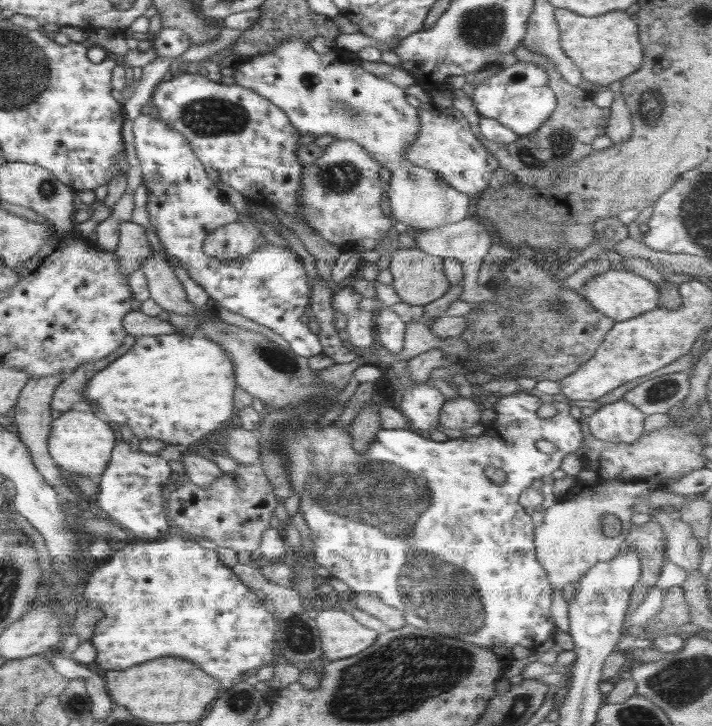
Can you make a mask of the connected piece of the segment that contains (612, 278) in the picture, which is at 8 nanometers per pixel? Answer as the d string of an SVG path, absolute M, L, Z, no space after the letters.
M609 270L598 276L590 277L582 286L582 296L598 312L605 314L615 322L636 318L648 310L661 308L659 304L660 293L658 286L647 278L638 276L628 270Z

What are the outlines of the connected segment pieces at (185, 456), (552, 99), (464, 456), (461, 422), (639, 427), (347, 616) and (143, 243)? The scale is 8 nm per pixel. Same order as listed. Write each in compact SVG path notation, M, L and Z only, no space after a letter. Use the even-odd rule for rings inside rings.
M194 452L182 453L180 460L184 465L186 478L200 488L210 488L212 482L225 474L212 459Z
M532 60L517 61L507 68L500 68L474 88L470 96L475 116L496 120L516 135L530 135L539 130L556 109L557 99L548 84L548 73L544 67Z
M528 393L510 394L502 396L493 404L496 417L489 424L485 424L485 430L479 436L468 436L465 438L455 438L446 442L436 442L427 436L411 429L380 429L370 442L368 450L363 454L356 454L352 450L352 438L350 438L350 428L338 428L336 420L326 427L320 427L318 419L315 421L303 421L298 424L298 428L284 428L282 438L278 440L280 451L284 455L284 467L288 473L288 481L292 485L292 492L300 494L299 510L313 534L314 560L322 569L330 570L330 577L341 580L350 587L350 592L354 593L375 593L385 604L400 610L405 622L416 628L428 628L434 630L440 636L450 636L463 642L470 642L472 645L485 646L490 648L500 646L500 648L513 649L514 646L521 646L527 649L536 650L548 639L553 639L556 632L556 623L551 615L552 607L552 586L548 583L542 565L536 560L536 546L534 546L534 525L531 514L524 511L524 507L519 503L522 492L531 486L533 480L542 476L551 475L554 470L560 468L562 459L571 453L575 453L582 446L584 435L580 429L578 419L570 415L570 405L563 402L555 402L557 414L552 418L541 418L537 414L538 408L543 401ZM538 440L548 440L556 446L553 454L539 451L536 448ZM486 466L495 466L506 472L505 484L494 484L486 474ZM334 544L344 546L340 552L334 550Z
M458 396L452 400L446 400L440 410L439 419L444 428L462 431L481 423L480 412L478 403L472 399Z
M624 399L612 404L601 406L588 418L590 434L594 437L612 443L632 443L644 433L644 420L647 417L639 408Z
M334 606L319 610L313 624L319 632L323 656L331 661L350 658L366 650L380 634L358 623L348 609L338 612Z
M122 221L119 228L119 240L116 248L120 271L130 276L136 269L142 268L144 259L153 253L147 239L144 226L135 222Z

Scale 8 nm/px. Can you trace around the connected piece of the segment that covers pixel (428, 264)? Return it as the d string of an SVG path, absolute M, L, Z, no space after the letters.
M400 247L391 254L389 269L392 273L392 286L402 302L424 306L442 297L451 287L443 269L443 258L420 250L418 247Z

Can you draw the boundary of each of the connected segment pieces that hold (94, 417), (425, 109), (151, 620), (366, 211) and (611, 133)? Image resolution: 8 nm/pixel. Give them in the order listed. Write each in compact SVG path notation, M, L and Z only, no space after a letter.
M63 411L51 423L48 436L48 452L55 463L71 474L80 474L88 478L100 476L110 462L111 452L119 435L116 428L93 411Z
M432 102L418 108L417 120L419 130L416 139L403 149L403 158L410 165L430 170L454 190L473 198L494 184L492 176L499 165L488 153L486 146L475 140L469 122L462 113L453 107L441 108Z
M176 535L154 541L139 540L136 543L127 543L124 548L114 552L108 560L93 565L92 576L90 576L84 590L79 593L79 601L80 606L94 606L104 612L105 617L96 622L95 632L90 638L97 651L95 661L102 670L124 670L158 657L182 656L182 659L186 658L188 661L194 661L200 668L204 668L205 673L219 681L237 682L248 670L273 664L278 660L273 654L273 649L276 640L279 639L280 624L276 622L270 612L265 610L263 602L256 597L254 592L237 578L234 569L221 562L217 551L202 547L196 540L184 540L184 538Z
M337 140L325 148L324 154L307 168L303 168L302 186L300 186L300 203L302 203L302 220L314 231L316 238L340 247L344 252L354 249L356 241L371 238L381 243L387 233L396 224L396 220L384 214L382 196L387 188L386 182L380 180L381 165L377 163L366 149L358 142Z
M616 80L608 87L614 92L614 103L609 108L611 116L605 135L610 137L613 144L622 144L628 141L633 132L632 113L625 104L624 96L620 94L620 90L622 90L620 81Z

